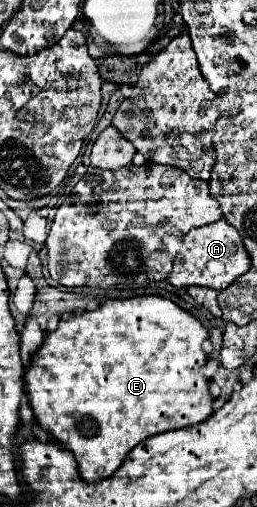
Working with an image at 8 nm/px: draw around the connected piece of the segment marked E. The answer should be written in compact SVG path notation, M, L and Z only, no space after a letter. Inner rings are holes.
M135 296L135 298L125 298L125 300L107 300L105 304L101 304L93 312L83 312L81 316L71 316L69 320L61 320L55 332L47 332L43 346L33 354L31 366L25 374L27 394L29 394L29 400L31 400L35 420L43 426L45 432L51 434L51 438L61 448L67 448L67 450L73 452L73 456L77 460L79 476L85 482L105 480L123 464L125 456L145 438L161 434L161 432L169 432L169 430L199 424L213 414L215 398L209 394L209 378L203 376L203 372L201 372L201 368L207 364L207 352L203 348L203 344L207 340L209 340L207 328L197 318L193 318L189 312L181 310L177 304L173 304L169 298L163 298L163 296Z

